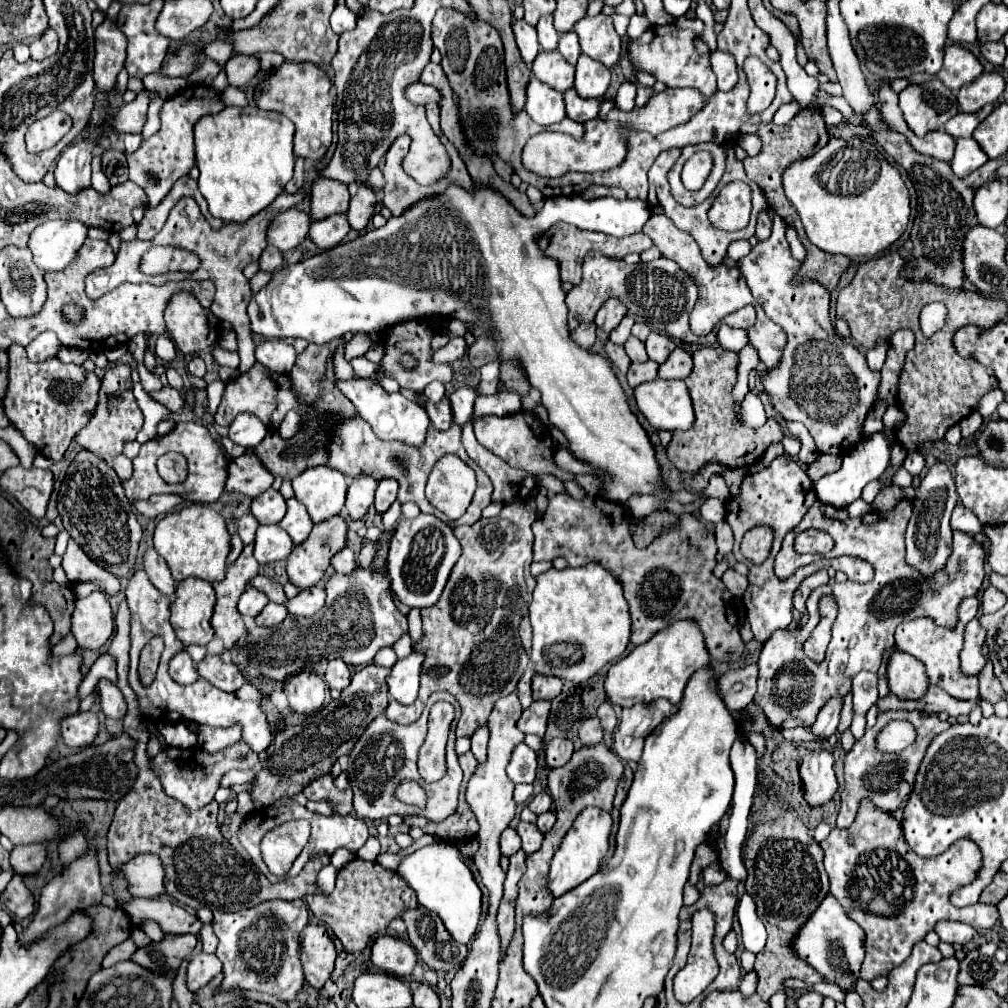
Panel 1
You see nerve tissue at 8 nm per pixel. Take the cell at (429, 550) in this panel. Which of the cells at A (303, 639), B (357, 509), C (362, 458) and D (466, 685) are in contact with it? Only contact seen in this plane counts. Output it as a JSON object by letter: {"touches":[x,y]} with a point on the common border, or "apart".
{"A":{"touches":[386,562]},"B":"apart","C":{"touches":[438,518]},"D":{"touches":[450,570]}}

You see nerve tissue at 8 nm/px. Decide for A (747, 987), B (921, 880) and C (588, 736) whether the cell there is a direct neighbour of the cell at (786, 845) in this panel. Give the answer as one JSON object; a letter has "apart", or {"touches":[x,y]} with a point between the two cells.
{"A":{"touches":[757,980]},"B":{"touches":[825,867]},"C":"apart"}

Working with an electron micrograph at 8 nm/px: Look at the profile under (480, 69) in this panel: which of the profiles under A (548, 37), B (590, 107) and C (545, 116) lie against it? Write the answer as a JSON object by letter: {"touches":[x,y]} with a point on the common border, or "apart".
{"A":"apart","B":{"touches":[574,120]},"C":{"touches":[539,123]}}

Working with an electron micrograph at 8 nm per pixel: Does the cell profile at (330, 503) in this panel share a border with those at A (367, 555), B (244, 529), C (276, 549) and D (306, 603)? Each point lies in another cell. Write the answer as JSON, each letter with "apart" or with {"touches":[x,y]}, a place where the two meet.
{"A":"apart","B":"apart","C":"apart","D":"apart"}

